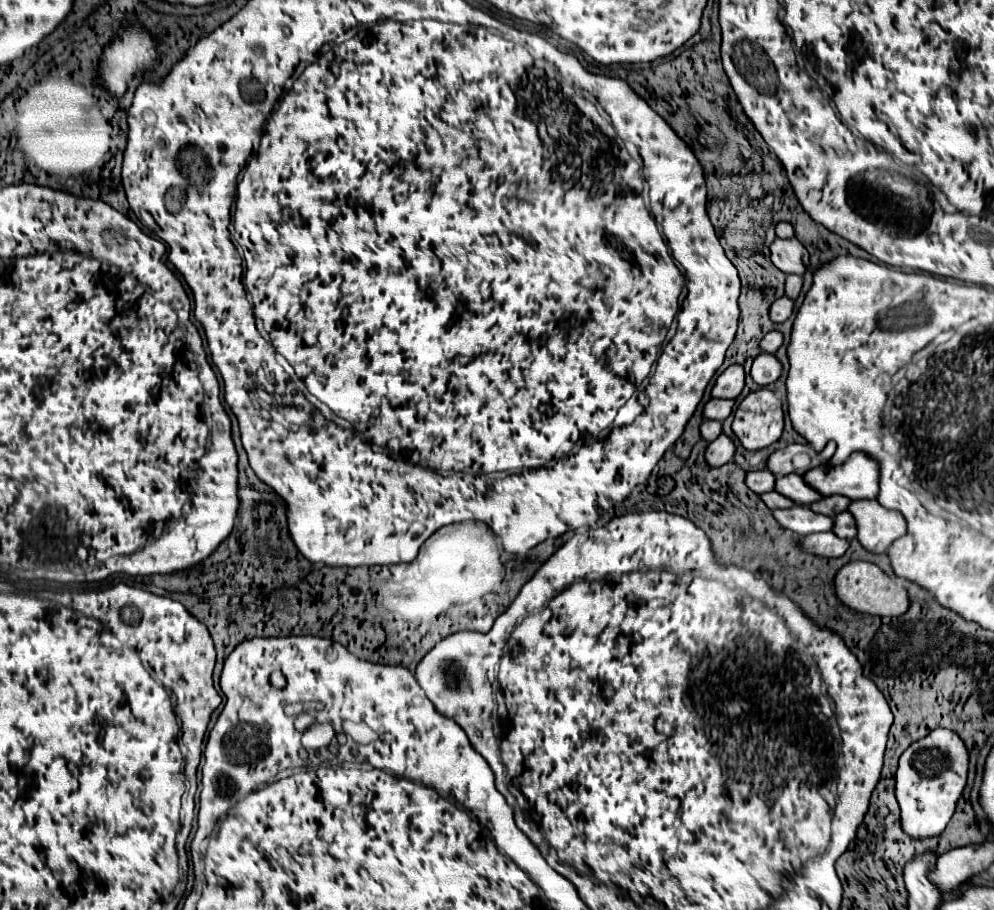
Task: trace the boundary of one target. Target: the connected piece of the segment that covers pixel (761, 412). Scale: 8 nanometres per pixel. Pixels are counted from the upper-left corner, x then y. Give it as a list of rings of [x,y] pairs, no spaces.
[[[767,388],[751,392],[737,406],[731,428],[745,450],[761,450],[777,442],[783,432],[781,400]]]

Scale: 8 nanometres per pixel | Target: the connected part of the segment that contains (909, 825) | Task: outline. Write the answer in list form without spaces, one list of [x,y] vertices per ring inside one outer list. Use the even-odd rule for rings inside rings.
[[[945,728],[929,732],[899,756],[895,796],[899,802],[901,830],[909,838],[925,840],[931,836],[941,836],[955,812],[959,794],[963,792],[967,780],[967,762],[969,752],[963,740],[955,732]]]

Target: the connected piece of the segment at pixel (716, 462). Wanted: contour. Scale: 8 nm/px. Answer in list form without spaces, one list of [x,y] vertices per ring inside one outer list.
[[[721,434],[717,440],[713,440],[707,450],[705,450],[705,460],[717,468],[717,466],[723,466],[727,462],[733,460],[733,454],[735,454],[735,444],[731,438],[727,438],[725,434]]]

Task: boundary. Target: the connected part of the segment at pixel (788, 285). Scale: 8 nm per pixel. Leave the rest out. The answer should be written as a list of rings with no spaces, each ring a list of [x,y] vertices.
[[[787,276],[787,282],[785,282],[785,296],[789,296],[791,300],[795,300],[801,292],[801,286],[803,286],[803,278],[801,276]]]

